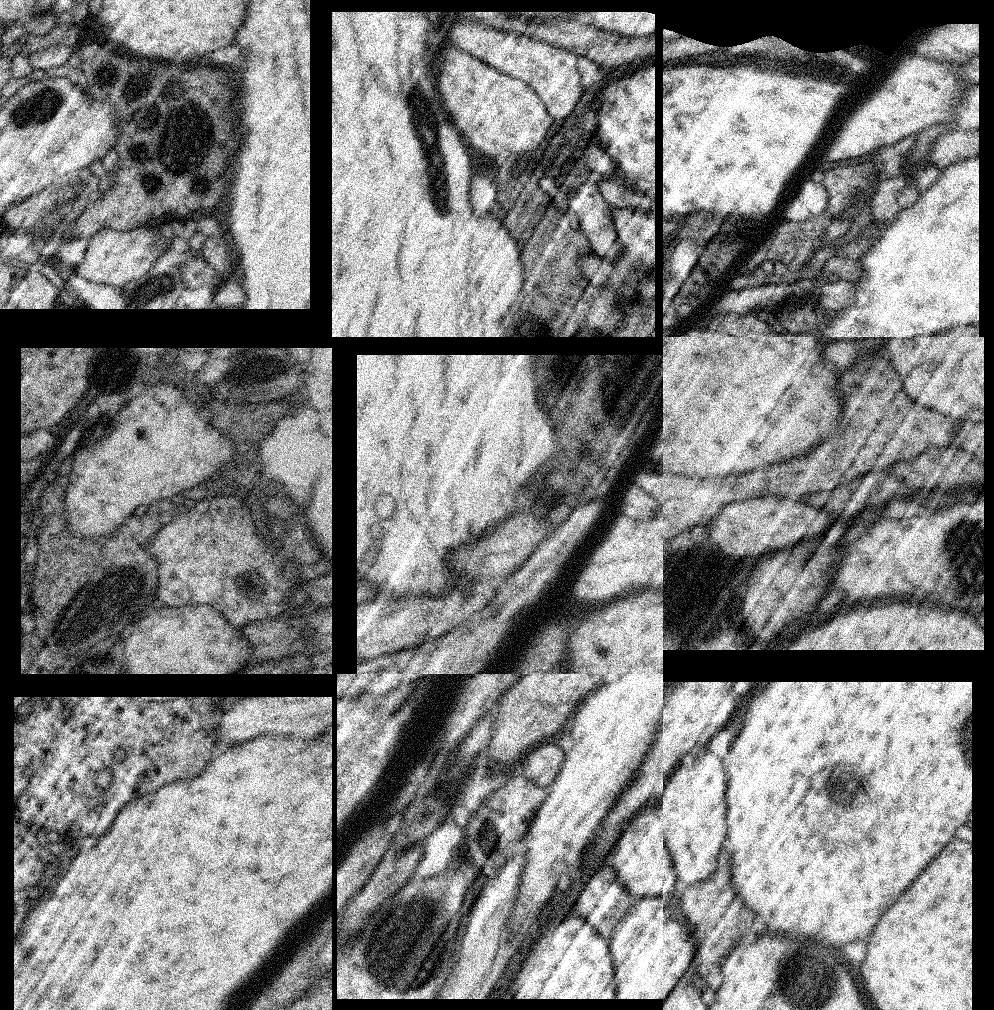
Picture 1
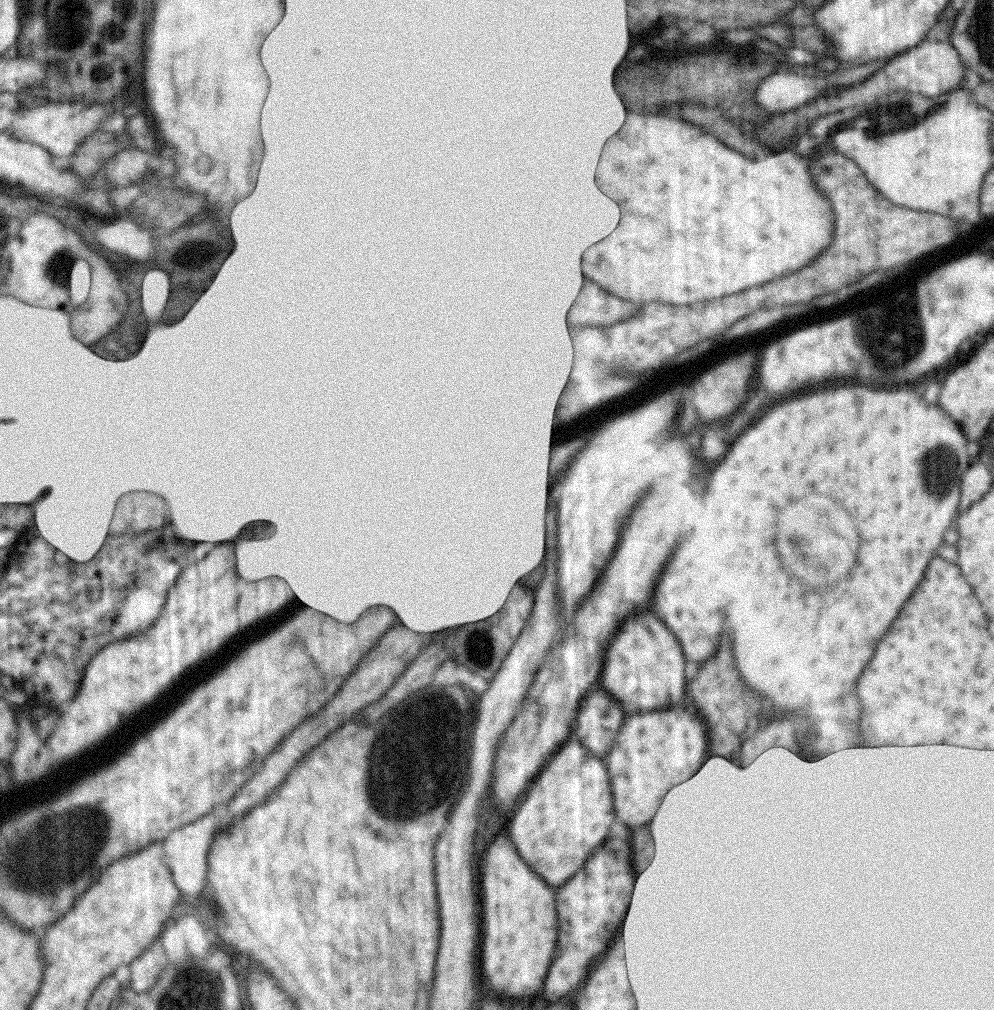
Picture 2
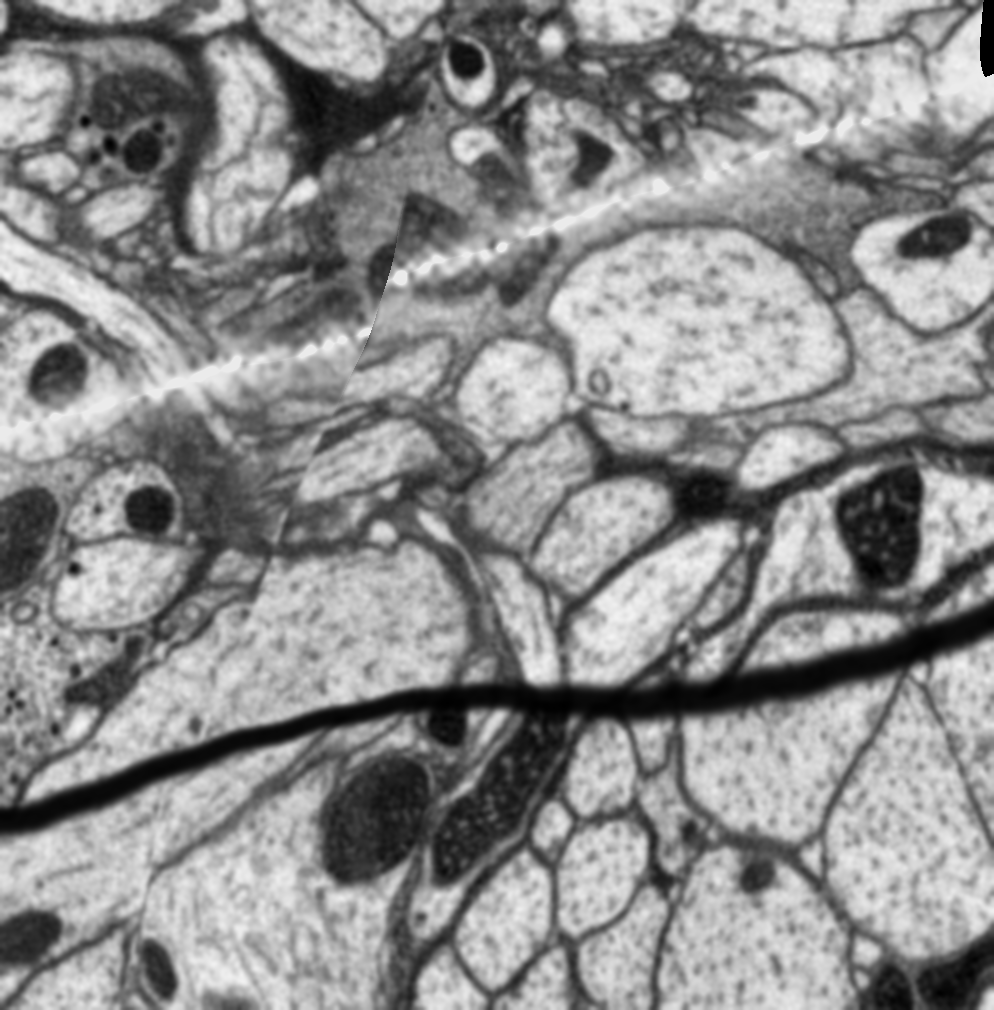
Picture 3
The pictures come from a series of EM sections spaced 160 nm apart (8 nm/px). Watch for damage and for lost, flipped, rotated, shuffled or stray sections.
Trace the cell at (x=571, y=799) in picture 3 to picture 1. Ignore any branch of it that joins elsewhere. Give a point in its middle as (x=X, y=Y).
(x=660, y=854)

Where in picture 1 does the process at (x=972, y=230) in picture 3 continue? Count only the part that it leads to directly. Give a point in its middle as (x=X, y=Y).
(x=968, y=368)

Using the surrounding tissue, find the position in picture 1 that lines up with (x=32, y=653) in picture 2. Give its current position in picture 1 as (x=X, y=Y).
(x=65, y=801)

